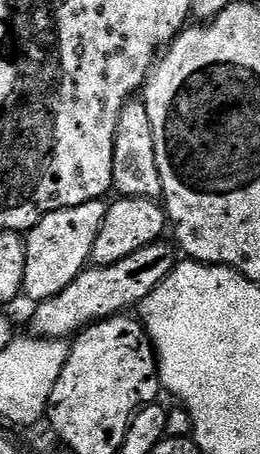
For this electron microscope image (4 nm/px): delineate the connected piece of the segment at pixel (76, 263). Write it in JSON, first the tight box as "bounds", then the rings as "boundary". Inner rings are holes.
{"bounds":[23,200,108,302],"boundary":[[[95,200],[46,214],[42,222],[29,228],[26,233],[28,253],[23,295],[29,296],[32,302],[39,302],[62,294],[62,290],[66,290],[66,286],[70,286],[70,282],[74,282],[74,278],[89,267],[94,238],[98,238],[102,218],[106,218],[107,213],[108,204],[104,200]]]}

